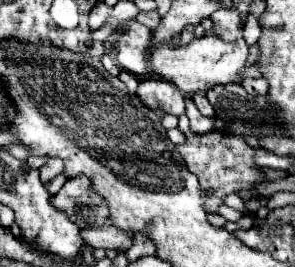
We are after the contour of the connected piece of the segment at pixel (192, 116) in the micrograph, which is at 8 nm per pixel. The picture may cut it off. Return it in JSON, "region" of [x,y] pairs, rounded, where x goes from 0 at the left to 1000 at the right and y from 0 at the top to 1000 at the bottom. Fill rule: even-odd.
{"region":[[[634,375],[634,419],[627,419],[627,427],[641,434],[641,449],[647,449],[647,487],[654,487],[661,502],[702,502],[702,494],[715,494],[715,487],[736,479],[736,442],[729,442],[729,434],[708,434],[708,442],[688,434],[647,375]]]}

